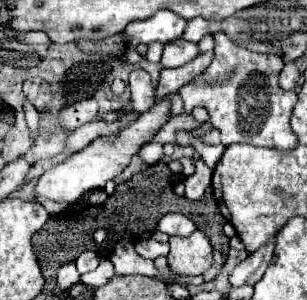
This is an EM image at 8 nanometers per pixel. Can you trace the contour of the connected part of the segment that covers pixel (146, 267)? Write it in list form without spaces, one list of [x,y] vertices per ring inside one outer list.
[[[119,242],[113,248],[111,262],[115,266],[115,274],[143,274],[143,276],[153,276],[153,278],[159,278],[159,280],[167,282],[167,276],[163,276],[155,268],[153,260],[147,260],[147,258],[139,256],[131,242]]]

